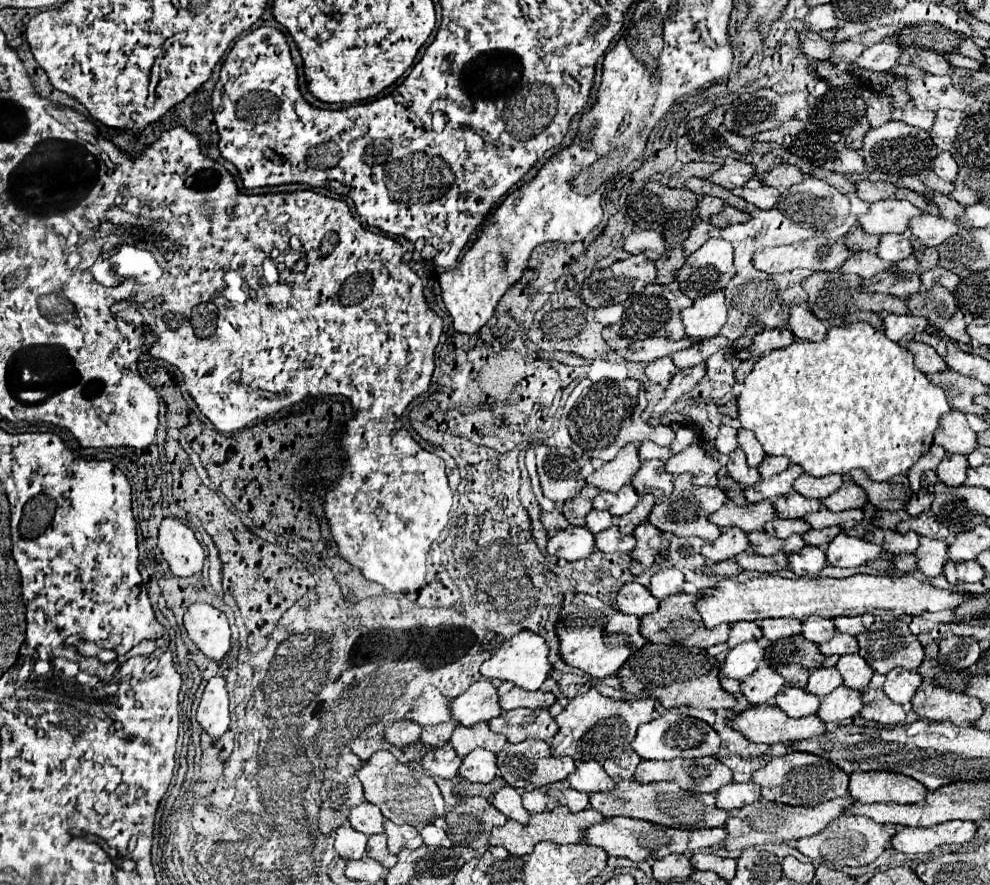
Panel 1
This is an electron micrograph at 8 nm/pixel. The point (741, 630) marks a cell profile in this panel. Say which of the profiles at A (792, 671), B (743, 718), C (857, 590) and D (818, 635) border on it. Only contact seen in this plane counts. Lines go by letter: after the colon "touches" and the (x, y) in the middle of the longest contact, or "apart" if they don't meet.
A: apart
B: apart
C: touches (743, 620)
D: apart

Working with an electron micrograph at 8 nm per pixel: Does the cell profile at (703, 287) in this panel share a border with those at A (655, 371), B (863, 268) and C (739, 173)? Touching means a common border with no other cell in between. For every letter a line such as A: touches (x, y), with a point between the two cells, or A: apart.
A: apart
B: apart
C: apart

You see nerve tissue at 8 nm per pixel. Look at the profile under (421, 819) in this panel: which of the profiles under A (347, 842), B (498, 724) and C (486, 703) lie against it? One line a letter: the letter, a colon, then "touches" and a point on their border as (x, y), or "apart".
A: apart
B: apart
C: apart

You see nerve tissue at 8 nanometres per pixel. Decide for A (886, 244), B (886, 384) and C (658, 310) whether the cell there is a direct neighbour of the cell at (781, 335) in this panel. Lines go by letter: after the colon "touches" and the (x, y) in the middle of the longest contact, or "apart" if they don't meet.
A: apart
B: touches (778, 348)
C: apart

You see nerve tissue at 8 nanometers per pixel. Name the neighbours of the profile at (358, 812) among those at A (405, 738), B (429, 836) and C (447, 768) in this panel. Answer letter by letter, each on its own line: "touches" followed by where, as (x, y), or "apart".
A: apart
B: apart
C: apart

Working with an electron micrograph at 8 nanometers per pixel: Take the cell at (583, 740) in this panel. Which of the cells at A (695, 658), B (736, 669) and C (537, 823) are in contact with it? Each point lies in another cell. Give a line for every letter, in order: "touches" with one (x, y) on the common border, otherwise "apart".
A: touches (646, 698)
B: apart
C: apart

